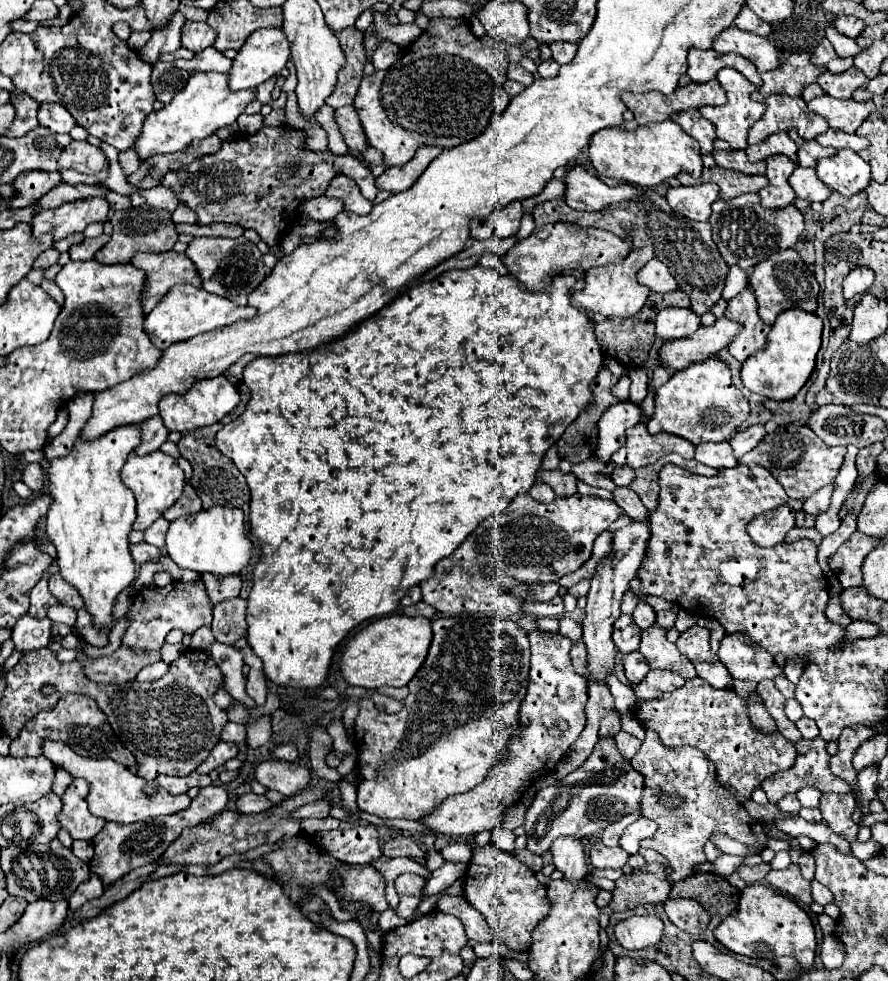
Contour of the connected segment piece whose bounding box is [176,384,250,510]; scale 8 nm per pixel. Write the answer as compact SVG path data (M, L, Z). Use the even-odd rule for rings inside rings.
M240 384L238 386L238 390L240 390L240 404L238 404L238 408L232 412L232 414L228 414L228 418L224 418L224 422L216 422L216 426L208 426L208 428L204 428L204 430L192 430L192 432L188 432L188 434L182 434L182 438L180 438L180 442L176 444L178 446L178 450L180 450L180 454L182 454L182 458L186 458L190 464L192 464L192 478L190 478L190 482L192 482L192 486L196 488L196 492L198 492L198 496L200 496L200 500L202 500L202 506L204 506L204 510L208 510L208 508L212 508L212 506L236 506L236 508L246 508L248 506L248 502L250 502L250 490L248 490L248 484L246 484L246 478L238 472L238 468L220 452L220 450L216 450L216 446L214 446L214 438L216 438L216 432L224 426L224 424L228 424L228 422L232 422L234 418L238 418L244 410L246 410L246 404L248 404L248 400L250 400L250 390L246 388L246 384Z

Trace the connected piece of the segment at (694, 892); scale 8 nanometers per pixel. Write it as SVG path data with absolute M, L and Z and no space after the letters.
M706 872L706 874L692 874L680 882L674 882L670 886L670 898L690 898L700 902L706 910L710 910L710 926L704 934L704 938L712 944L714 940L714 928L720 924L728 914L734 912L738 904L738 890L728 884L726 878Z

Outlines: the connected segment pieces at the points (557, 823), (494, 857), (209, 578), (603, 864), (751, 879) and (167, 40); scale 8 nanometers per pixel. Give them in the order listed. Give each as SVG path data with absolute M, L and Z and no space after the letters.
M600 738L584 766L536 794L532 806L526 810L526 848L542 856L550 850L550 844L558 836L586 838L592 836L596 830L604 830L606 826L632 814L632 810L640 806L642 790L644 776L634 770L630 760L626 760L616 750L614 738Z
M492 844L472 850L464 896L488 920L496 938L520 952L528 950L532 944L532 930L548 916L550 910L546 886L536 880L534 872L528 870L514 854L502 852Z
M204 574L202 580L204 580L204 586L208 590L208 598L210 598L212 604L236 598L240 594L240 588L242 588L240 576L212 576L212 574Z
M594 844L590 850L590 864L594 868L624 868L630 854L624 852L620 846L608 848L604 844Z
M762 862L758 866L742 866L740 868L740 878L746 884L756 884L756 882L764 882L768 872L770 872L770 866L766 862Z
M176 12L170 18L170 22L168 22L168 26L164 30L156 30L152 34L150 42L138 52L140 58L144 58L144 62L148 62L148 64L156 64L160 54L176 52L182 46L180 44L180 30L182 30L184 22L186 22L186 18L180 12Z

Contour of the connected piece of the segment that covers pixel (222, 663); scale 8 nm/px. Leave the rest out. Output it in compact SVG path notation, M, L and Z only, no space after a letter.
M214 642L210 646L210 656L218 664L218 668L224 672L228 694L234 700L238 700L246 710L252 710L256 704L254 704L254 700L244 690L246 676L242 674L242 666L244 666L242 654L236 648L232 648L232 646L224 646L220 642Z

